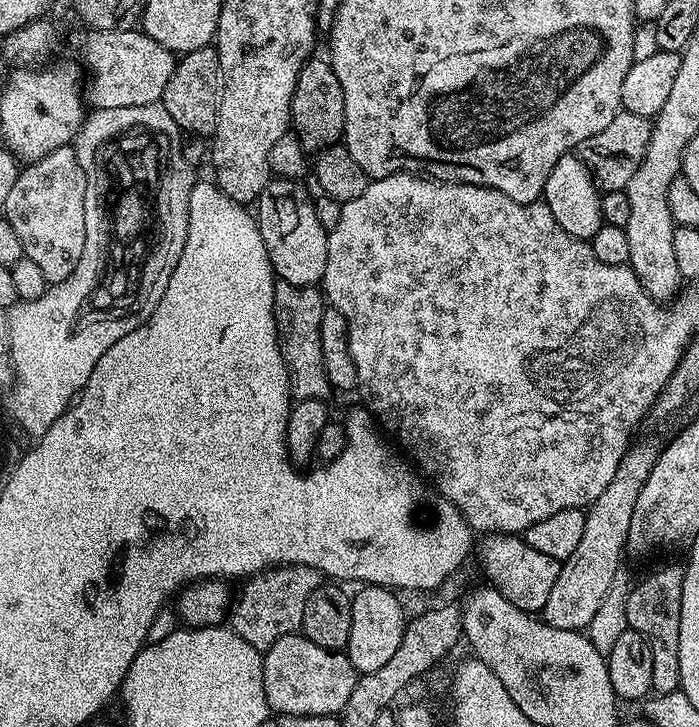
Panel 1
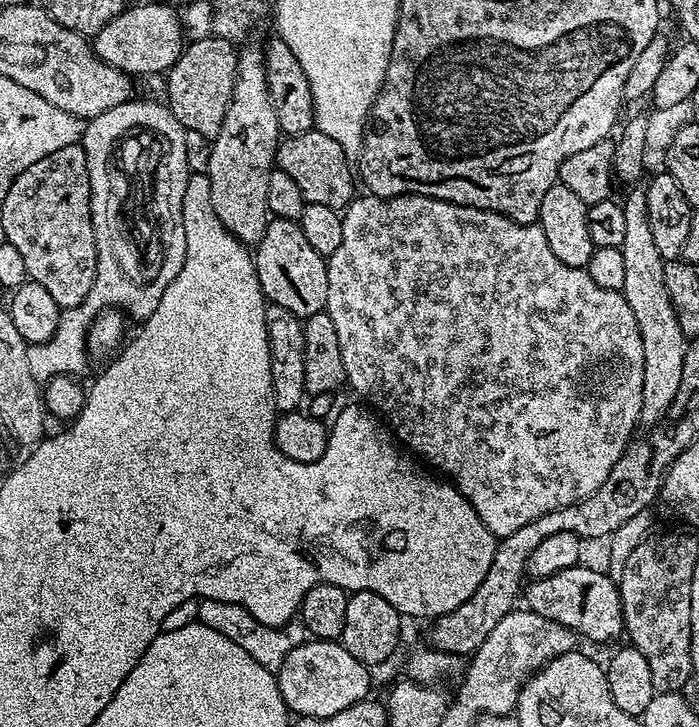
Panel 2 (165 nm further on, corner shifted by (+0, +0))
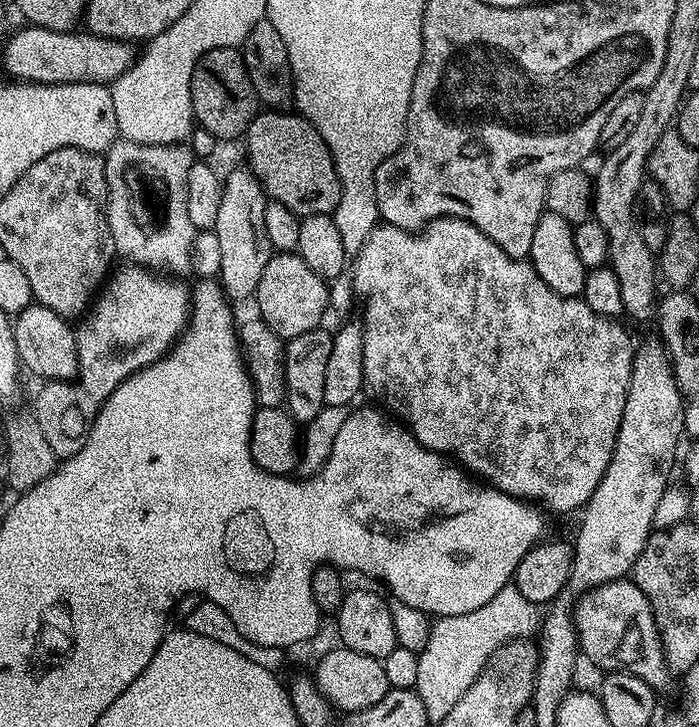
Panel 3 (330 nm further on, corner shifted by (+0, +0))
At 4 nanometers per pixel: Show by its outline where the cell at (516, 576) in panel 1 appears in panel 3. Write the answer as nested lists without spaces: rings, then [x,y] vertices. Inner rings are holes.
[[[631,578],[599,584],[577,599],[574,605],[576,639],[579,651],[605,673],[629,672],[650,687],[663,690],[668,684],[669,669],[664,663],[664,651],[650,610],[646,594],[638,590]]]

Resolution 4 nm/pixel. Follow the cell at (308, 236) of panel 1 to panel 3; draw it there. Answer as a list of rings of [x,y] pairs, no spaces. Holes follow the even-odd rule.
[[[295,251],[273,254],[270,262],[266,262],[266,270],[262,270],[262,278],[256,287],[254,303],[266,326],[274,330],[280,339],[287,342],[298,338],[298,334],[306,334],[310,330],[321,327],[324,312],[329,311],[328,284]]]

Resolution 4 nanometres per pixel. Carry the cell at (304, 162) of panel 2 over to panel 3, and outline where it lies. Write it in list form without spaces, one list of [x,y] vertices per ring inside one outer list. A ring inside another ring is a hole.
[[[292,110],[257,111],[248,127],[247,140],[246,167],[255,174],[269,201],[281,203],[299,218],[326,216],[336,211],[340,179],[322,134],[306,117]]]

